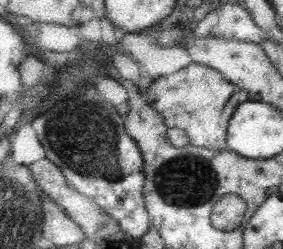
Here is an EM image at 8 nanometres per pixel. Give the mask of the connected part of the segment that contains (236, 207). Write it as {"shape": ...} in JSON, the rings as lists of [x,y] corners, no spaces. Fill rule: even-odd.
{"shape":[[[237,194],[225,195],[213,208],[212,222],[215,228],[231,232],[245,220],[248,204]]]}

